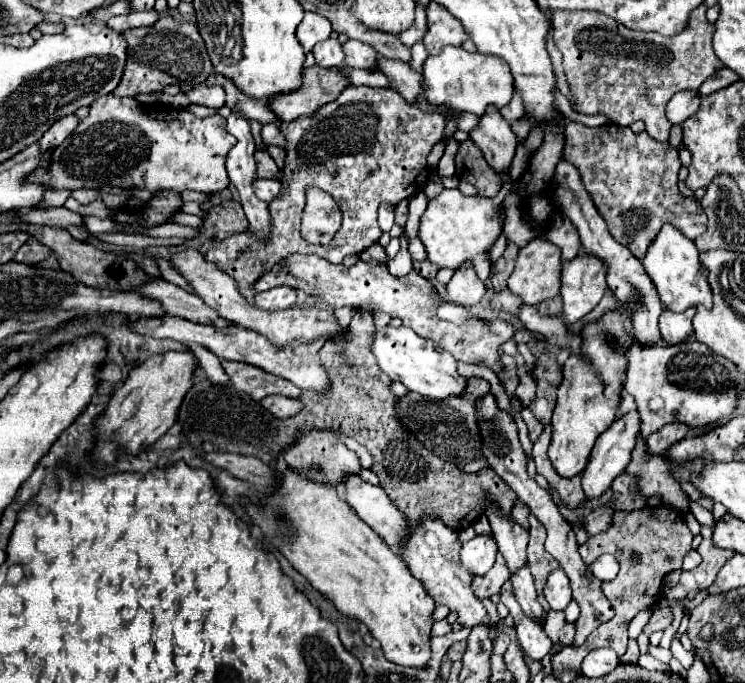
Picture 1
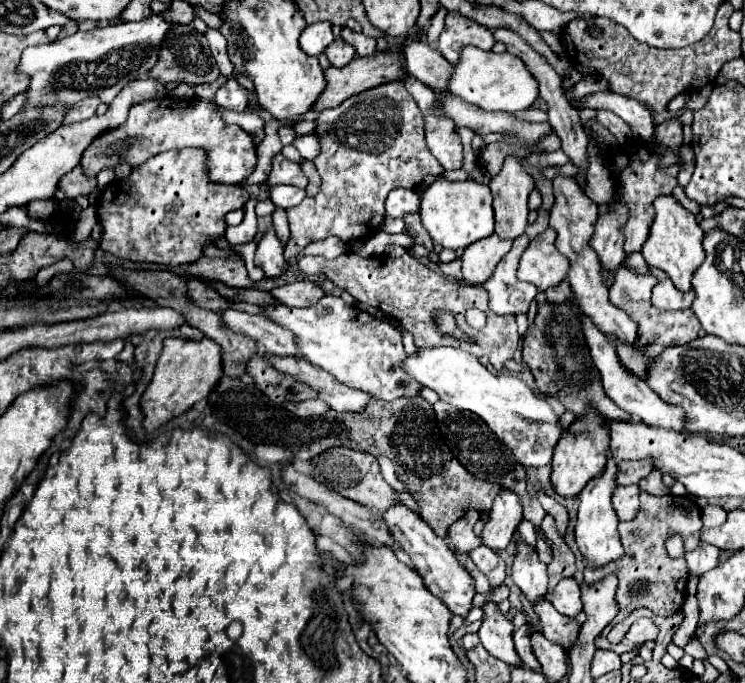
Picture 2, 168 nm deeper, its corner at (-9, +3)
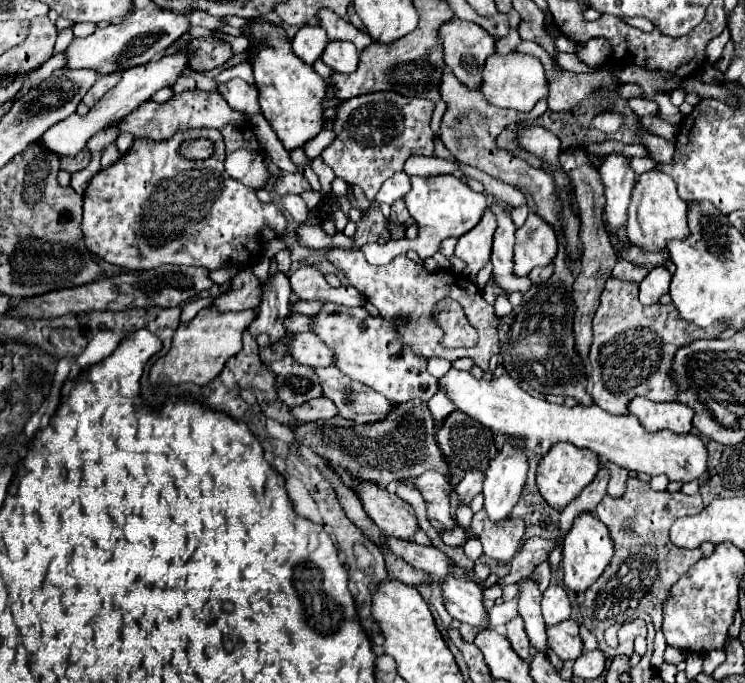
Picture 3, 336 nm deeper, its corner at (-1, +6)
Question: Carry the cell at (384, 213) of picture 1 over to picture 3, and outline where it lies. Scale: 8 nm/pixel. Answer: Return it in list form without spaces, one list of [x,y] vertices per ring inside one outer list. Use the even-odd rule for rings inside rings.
[[[398,172],[392,178],[386,180],[386,184],[382,184],[382,190],[376,194],[378,202],[384,204],[392,204],[398,198],[404,198],[406,192],[410,190],[410,178],[406,172]]]

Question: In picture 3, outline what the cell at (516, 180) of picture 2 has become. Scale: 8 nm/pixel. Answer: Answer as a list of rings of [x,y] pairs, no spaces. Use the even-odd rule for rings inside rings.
[[[494,204],[498,228],[496,228],[496,234],[494,234],[494,248],[492,248],[492,256],[490,256],[490,262],[494,266],[492,278],[506,294],[512,294],[512,292],[524,294],[524,292],[528,292],[532,282],[530,282],[528,276],[516,276],[514,274],[512,256],[514,256],[514,244],[516,244],[516,238],[514,238],[516,226],[512,224],[512,220],[504,212],[504,208],[510,208],[510,206]]]

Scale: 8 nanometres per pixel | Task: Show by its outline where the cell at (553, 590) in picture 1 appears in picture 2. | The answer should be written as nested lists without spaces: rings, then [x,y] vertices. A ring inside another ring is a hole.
[[[564,577],[554,593],[548,595],[550,603],[566,617],[576,617],[582,611],[582,601],[580,601],[580,587],[574,577]]]

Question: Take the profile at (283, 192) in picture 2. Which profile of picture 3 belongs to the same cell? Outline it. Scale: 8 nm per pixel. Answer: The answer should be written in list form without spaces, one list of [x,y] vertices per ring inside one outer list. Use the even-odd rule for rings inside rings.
[[[284,196],[284,198],[282,198],[282,208],[284,208],[296,222],[306,222],[306,220],[308,220],[306,202],[304,202],[300,196]]]

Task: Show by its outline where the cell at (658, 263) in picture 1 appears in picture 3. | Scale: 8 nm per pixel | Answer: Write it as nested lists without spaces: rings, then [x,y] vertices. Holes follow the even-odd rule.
[[[656,168],[640,174],[628,208],[626,232],[630,242],[642,246],[644,250],[664,250],[670,238],[688,238],[690,230],[686,224],[686,210],[688,204],[678,198],[678,192],[674,190],[674,180],[670,176]]]

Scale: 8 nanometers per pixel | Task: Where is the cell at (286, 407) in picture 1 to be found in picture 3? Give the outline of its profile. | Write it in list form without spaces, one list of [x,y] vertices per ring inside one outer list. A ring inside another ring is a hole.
[[[322,396],[306,406],[292,408],[292,414],[294,414],[294,418],[298,418],[298,422],[318,422],[318,420],[334,418],[338,414],[338,408],[334,406],[332,400]]]

